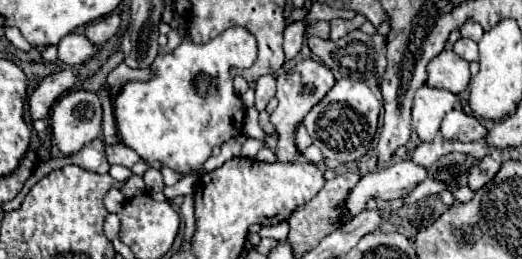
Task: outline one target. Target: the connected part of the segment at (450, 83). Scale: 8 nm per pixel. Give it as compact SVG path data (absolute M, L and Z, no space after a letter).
M442 52L428 64L428 84L432 88L444 88L452 94L460 94L468 88L470 66L454 52Z

